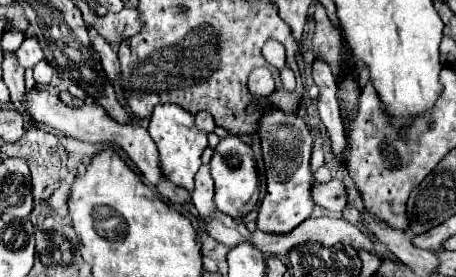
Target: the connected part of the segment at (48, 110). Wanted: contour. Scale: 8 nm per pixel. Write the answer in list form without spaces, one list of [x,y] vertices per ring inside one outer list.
[[[28,90],[26,96],[24,96],[24,104],[26,104],[26,110],[30,112],[30,116],[52,132],[60,132],[64,136],[70,136],[70,138],[76,138],[76,140],[82,140],[82,142],[92,142],[92,144],[96,144],[96,142],[118,144],[128,154],[128,158],[136,164],[136,168],[142,172],[146,182],[150,182],[150,184],[160,182],[162,170],[160,170],[160,164],[158,164],[156,146],[154,146],[148,130],[142,128],[140,124],[118,124],[116,120],[112,120],[108,116],[108,112],[102,106],[98,106],[94,102],[88,102],[80,108],[70,108],[54,92]]]

